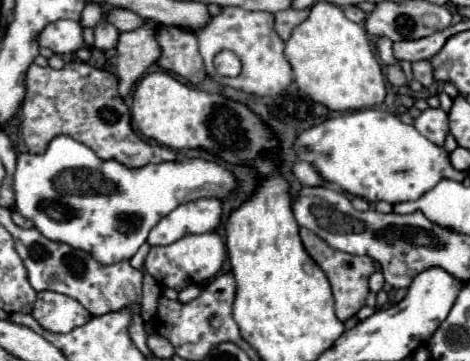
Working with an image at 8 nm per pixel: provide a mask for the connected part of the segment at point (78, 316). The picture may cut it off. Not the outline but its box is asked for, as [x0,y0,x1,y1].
[32,290,92,332]

